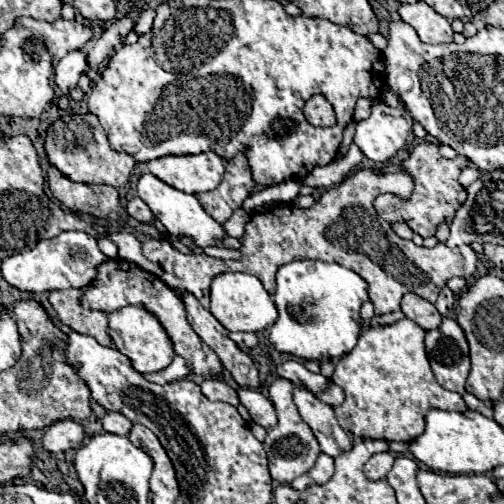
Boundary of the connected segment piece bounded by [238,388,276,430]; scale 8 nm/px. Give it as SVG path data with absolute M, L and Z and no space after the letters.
M238 388L238 396L240 396L240 402L246 406L246 410L250 412L250 416L256 424L260 424L266 430L272 428L272 424L276 424L274 406L264 394L250 390L250 388Z

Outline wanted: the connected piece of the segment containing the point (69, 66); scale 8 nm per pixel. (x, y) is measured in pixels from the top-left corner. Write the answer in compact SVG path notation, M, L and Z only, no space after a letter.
M84 50L68 52L68 54L56 64L56 86L58 86L64 94L68 94L68 92L76 86L80 74L86 72L86 68L88 68L88 64L86 64L86 52L84 52Z

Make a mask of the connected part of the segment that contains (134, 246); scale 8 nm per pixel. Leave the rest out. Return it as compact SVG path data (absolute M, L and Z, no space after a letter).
M114 234L112 236L112 242L118 246L118 258L120 260L128 260L132 264L136 264L138 268L146 270L146 272L152 272L154 276L162 276L164 270L158 266L158 264L152 264L144 254L142 254L142 248L140 248L140 242L132 236L132 234Z

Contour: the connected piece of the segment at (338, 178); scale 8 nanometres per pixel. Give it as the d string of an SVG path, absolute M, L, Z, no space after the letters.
M350 144L346 156L342 160L334 160L332 164L328 164L328 168L314 168L306 178L304 178L304 184L308 186L314 186L314 188L320 188L320 186L326 186L326 188L332 188L336 184L340 184L346 174L356 166L360 164L360 160L364 158L364 154L360 152L360 148L356 144Z

